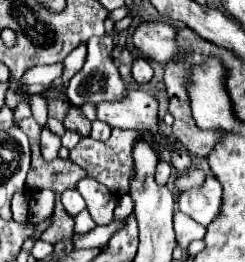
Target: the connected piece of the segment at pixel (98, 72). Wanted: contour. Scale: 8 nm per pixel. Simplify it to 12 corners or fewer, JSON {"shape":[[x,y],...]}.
{"shape":[[108,35],[88,39],[88,57],[70,79],[72,105],[122,101]]}

